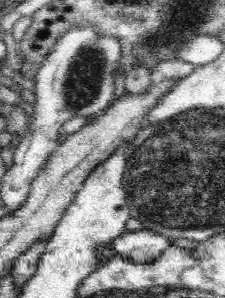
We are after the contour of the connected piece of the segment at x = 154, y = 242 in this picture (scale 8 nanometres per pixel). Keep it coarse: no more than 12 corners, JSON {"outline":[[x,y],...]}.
{"outline":[[146,229],[123,232],[111,244],[125,261],[155,261],[169,247]]}

